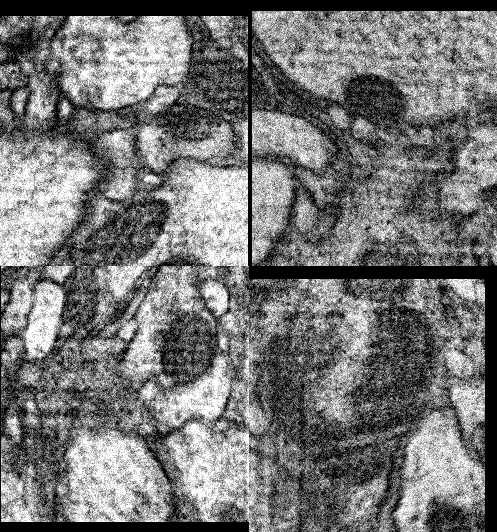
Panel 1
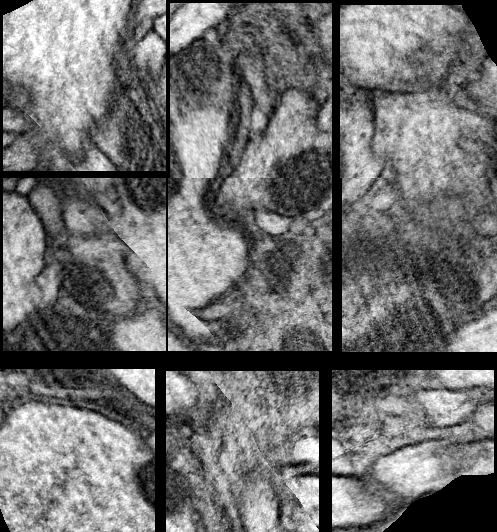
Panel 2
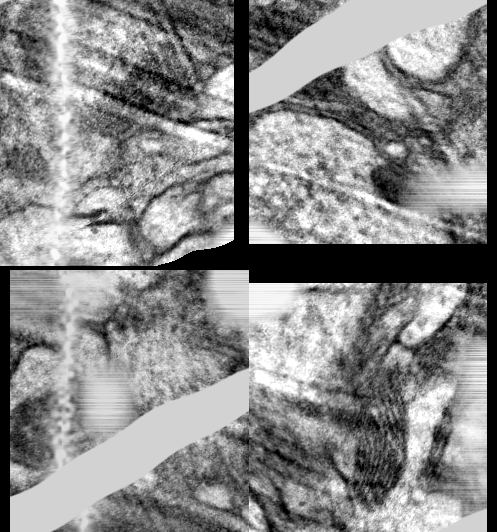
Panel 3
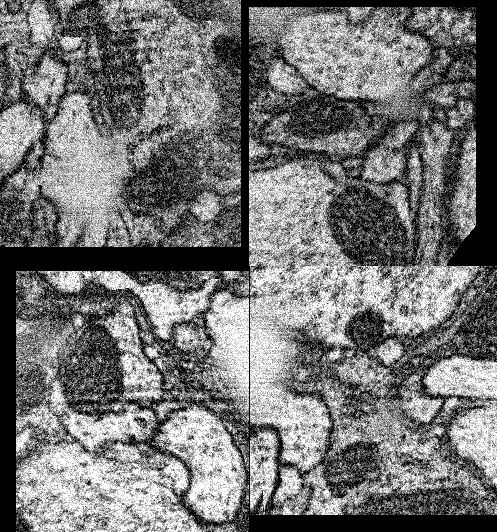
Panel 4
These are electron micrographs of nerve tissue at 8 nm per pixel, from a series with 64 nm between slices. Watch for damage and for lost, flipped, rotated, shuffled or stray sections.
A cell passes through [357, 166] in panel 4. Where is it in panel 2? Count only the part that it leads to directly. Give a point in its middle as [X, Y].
[108, 200]

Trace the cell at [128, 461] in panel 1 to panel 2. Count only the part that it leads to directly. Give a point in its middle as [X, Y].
[376, 39]

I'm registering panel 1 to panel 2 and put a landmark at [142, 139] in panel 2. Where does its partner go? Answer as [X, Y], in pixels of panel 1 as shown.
[109, 239]

